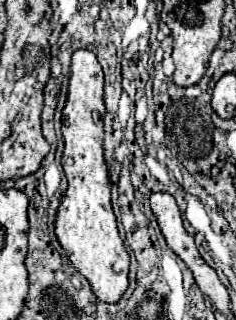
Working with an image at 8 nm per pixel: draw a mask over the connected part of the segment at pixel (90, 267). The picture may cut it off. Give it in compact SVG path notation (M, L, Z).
M91 50L73 52L69 94L63 108L63 170L69 182L55 220L55 234L69 262L89 280L101 302L115 304L129 286L129 252L111 210L109 174L103 160L104 73Z

